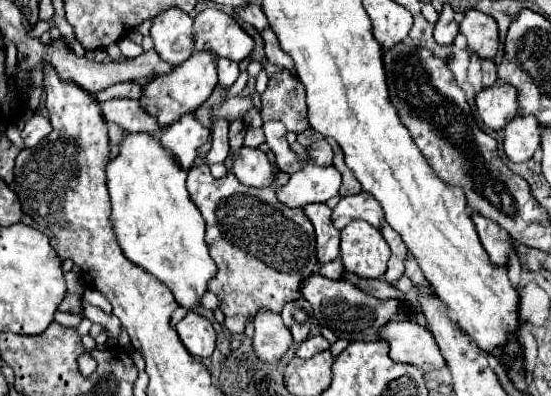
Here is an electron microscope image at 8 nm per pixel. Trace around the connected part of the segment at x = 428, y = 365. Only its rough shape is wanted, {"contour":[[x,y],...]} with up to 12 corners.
{"contour":[[392,320],[386,338],[394,362],[424,372],[446,364],[430,330],[414,320]]}

